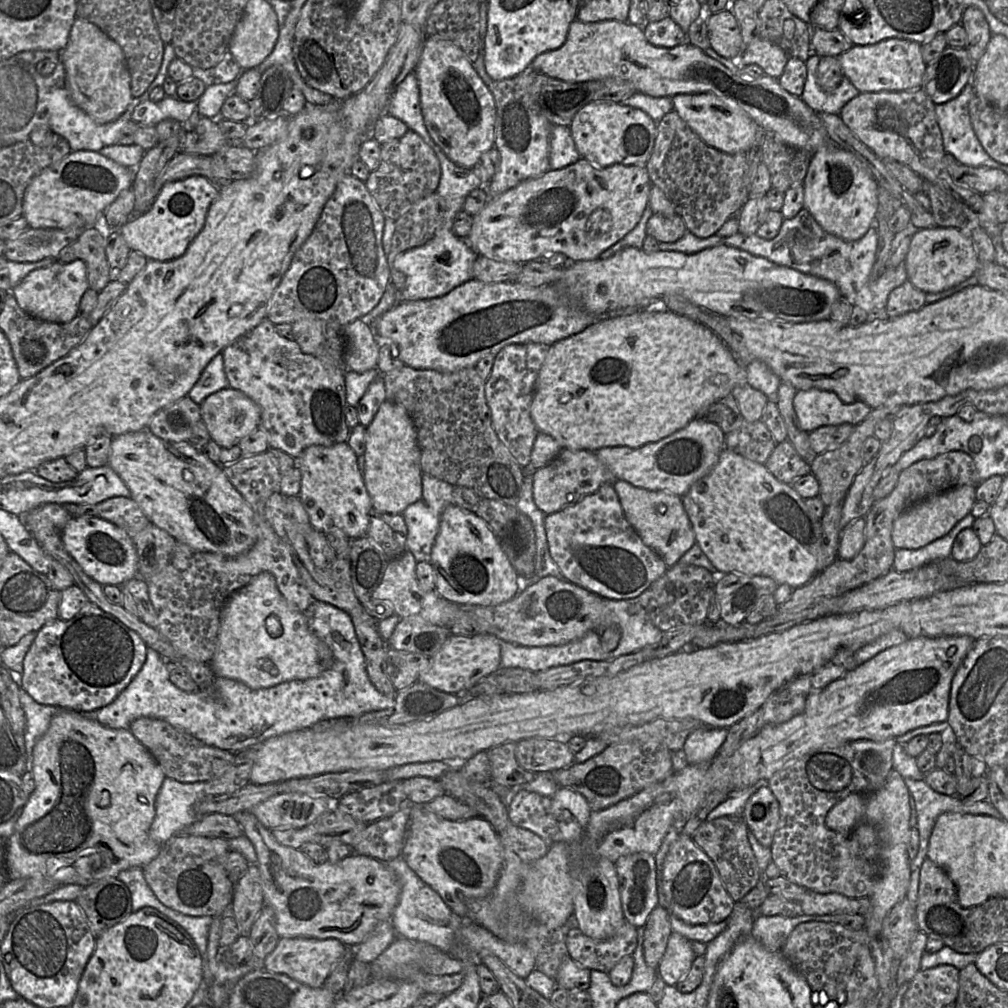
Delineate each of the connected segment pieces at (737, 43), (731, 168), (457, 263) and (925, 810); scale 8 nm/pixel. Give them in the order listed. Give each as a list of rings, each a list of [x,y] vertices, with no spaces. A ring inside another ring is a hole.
[[[731,9],[707,16],[707,29],[711,49],[727,59],[737,59],[743,52],[740,25]]]
[[[675,111],[667,113],[657,124],[653,151],[646,163],[652,185],[659,187],[674,204],[676,214],[684,220],[687,231],[699,238],[716,235],[721,226],[738,212],[749,198],[744,184],[746,153],[727,154],[708,146]]]
[[[442,217],[434,237],[426,244],[398,254],[389,255],[390,274],[392,268],[395,271],[403,273],[406,277],[405,288],[402,291],[398,292],[394,287],[394,293],[398,295],[398,302],[441,297],[449,293],[455,287],[473,279],[473,265],[478,254],[472,249],[466,240],[457,237],[453,233],[453,222],[454,220],[446,218],[443,220]]]
[[[906,777],[904,778],[904,781],[915,802],[917,811],[917,829],[919,831],[920,838],[918,853],[914,860],[911,861],[910,885],[906,896],[908,901],[912,905],[916,906],[919,898],[920,871],[925,859],[927,858],[930,836],[938,816],[945,812],[954,812],[960,814],[988,815],[999,819],[1001,818],[1001,814],[988,800],[975,803],[963,803],[961,798],[958,796],[948,796],[936,792],[924,780],[913,780],[909,777]]]

